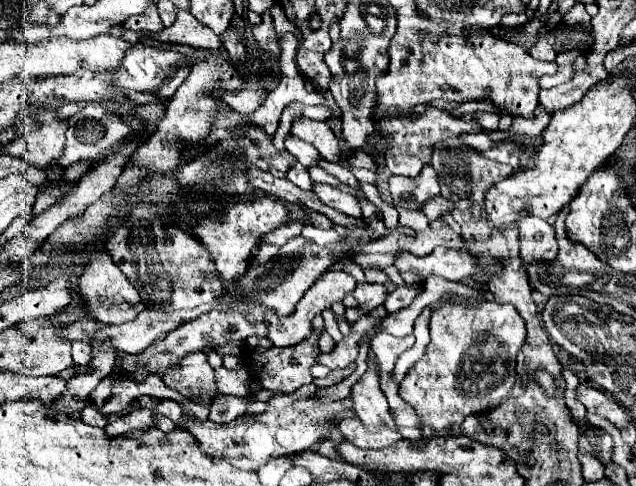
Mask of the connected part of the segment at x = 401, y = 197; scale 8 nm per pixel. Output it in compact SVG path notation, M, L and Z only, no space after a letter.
M426 165L418 177L390 175L388 189L390 189L392 203L396 207L404 207L412 211L422 211L428 199L434 199L436 195L440 195L438 175L436 171L432 171L430 165Z

